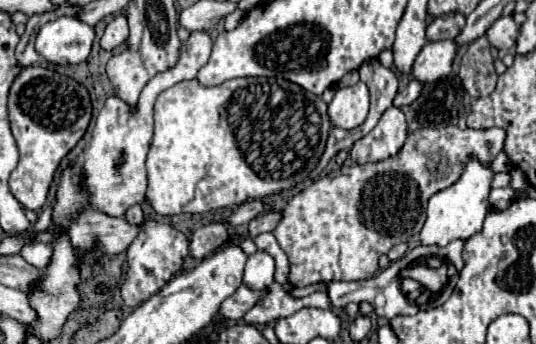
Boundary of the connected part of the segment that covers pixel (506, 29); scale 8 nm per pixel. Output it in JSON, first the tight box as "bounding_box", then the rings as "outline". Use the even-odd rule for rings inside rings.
{"bounding_box":[486,17,520,51],"outline":[[[500,17],[492,23],[492,27],[486,31],[490,45],[494,45],[500,51],[510,51],[516,45],[516,39],[520,37],[520,25],[510,17]]]}

